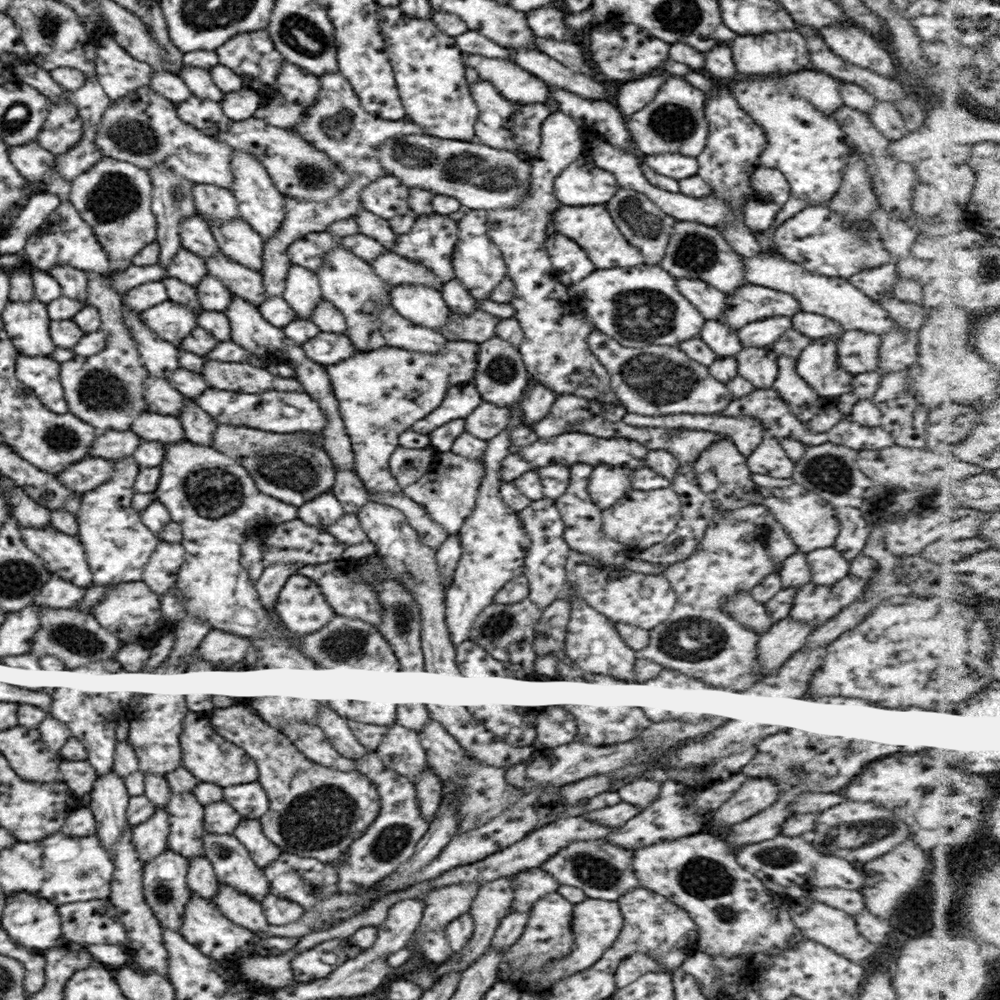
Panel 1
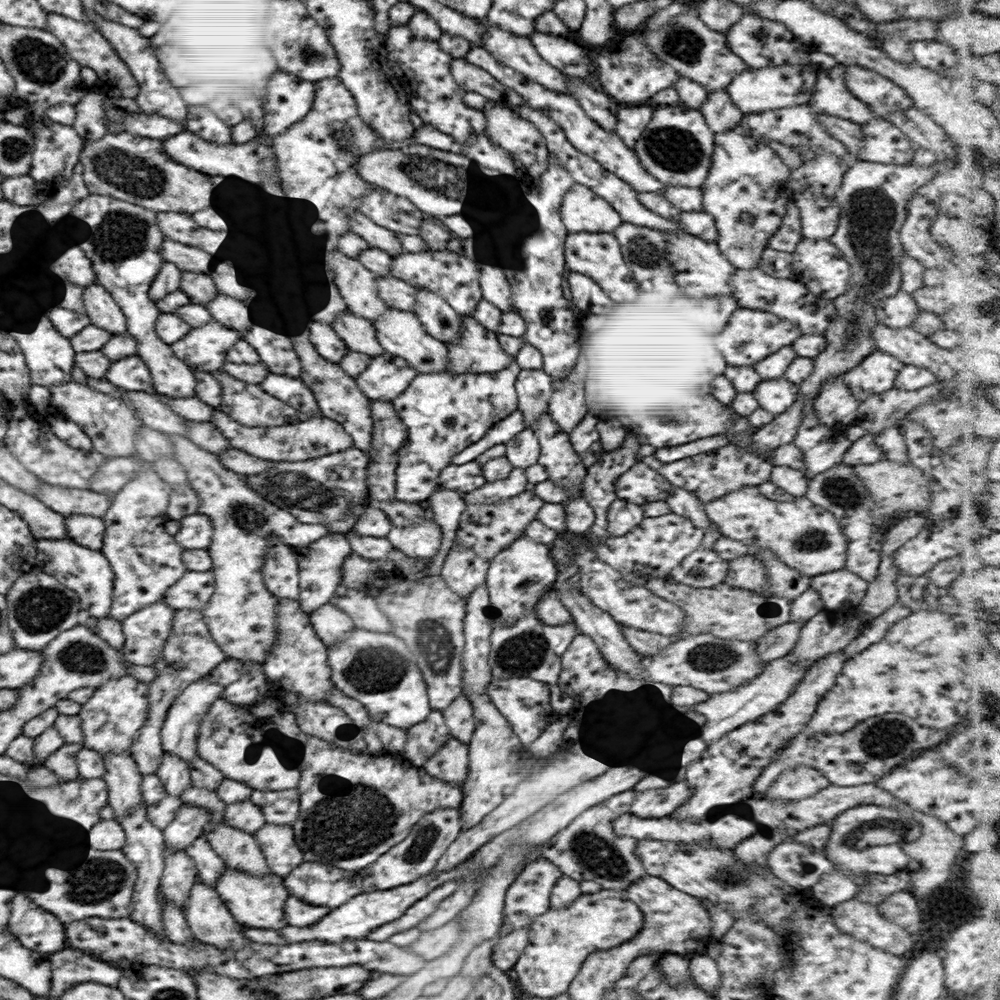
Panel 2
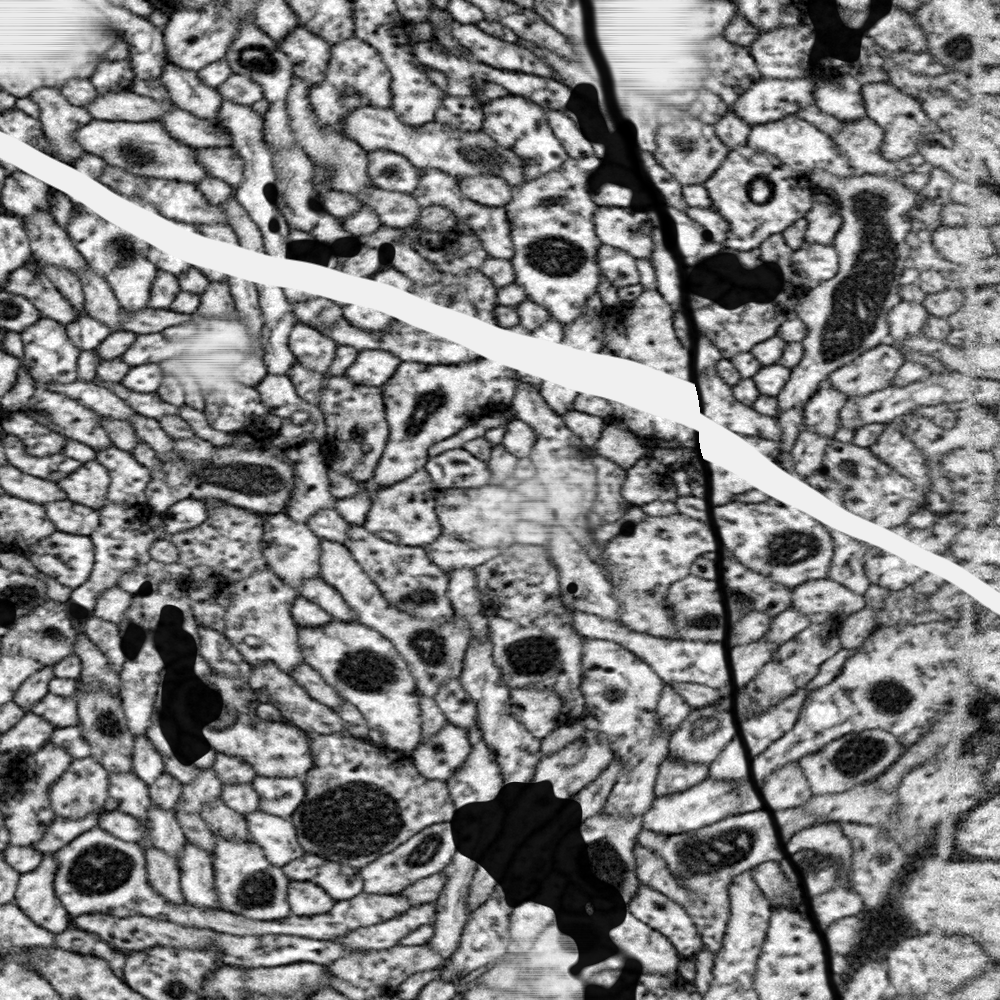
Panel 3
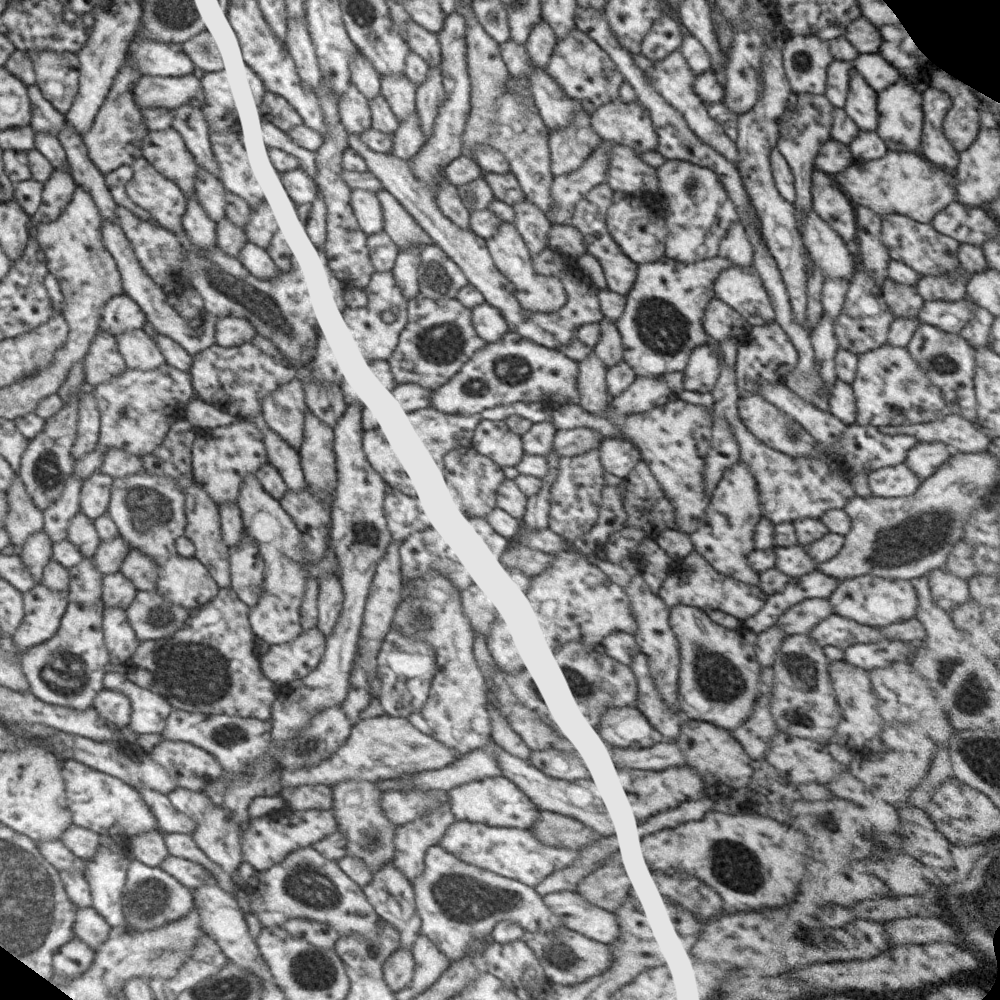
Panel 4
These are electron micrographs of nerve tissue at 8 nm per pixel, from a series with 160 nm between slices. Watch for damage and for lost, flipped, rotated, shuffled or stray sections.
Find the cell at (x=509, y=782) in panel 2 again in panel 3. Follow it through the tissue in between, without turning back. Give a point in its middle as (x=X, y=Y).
(x=518, y=751)

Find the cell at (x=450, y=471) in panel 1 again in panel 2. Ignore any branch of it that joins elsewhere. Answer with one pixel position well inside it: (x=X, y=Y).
(x=508, y=488)

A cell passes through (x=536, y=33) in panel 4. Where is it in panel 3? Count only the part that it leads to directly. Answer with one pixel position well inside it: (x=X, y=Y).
(x=350, y=165)

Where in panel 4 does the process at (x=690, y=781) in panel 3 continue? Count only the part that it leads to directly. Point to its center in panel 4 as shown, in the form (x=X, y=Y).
(x=497, y=802)

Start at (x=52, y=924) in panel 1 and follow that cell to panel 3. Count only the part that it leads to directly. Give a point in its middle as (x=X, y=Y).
(x=36, y=898)

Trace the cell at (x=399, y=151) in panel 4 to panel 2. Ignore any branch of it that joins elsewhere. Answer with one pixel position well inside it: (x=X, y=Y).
(x=231, y=312)

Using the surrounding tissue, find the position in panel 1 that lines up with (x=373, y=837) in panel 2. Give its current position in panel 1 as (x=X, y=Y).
(x=339, y=833)

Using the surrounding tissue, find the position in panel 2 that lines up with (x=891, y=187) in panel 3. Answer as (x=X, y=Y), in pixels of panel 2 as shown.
(x=884, y=186)

